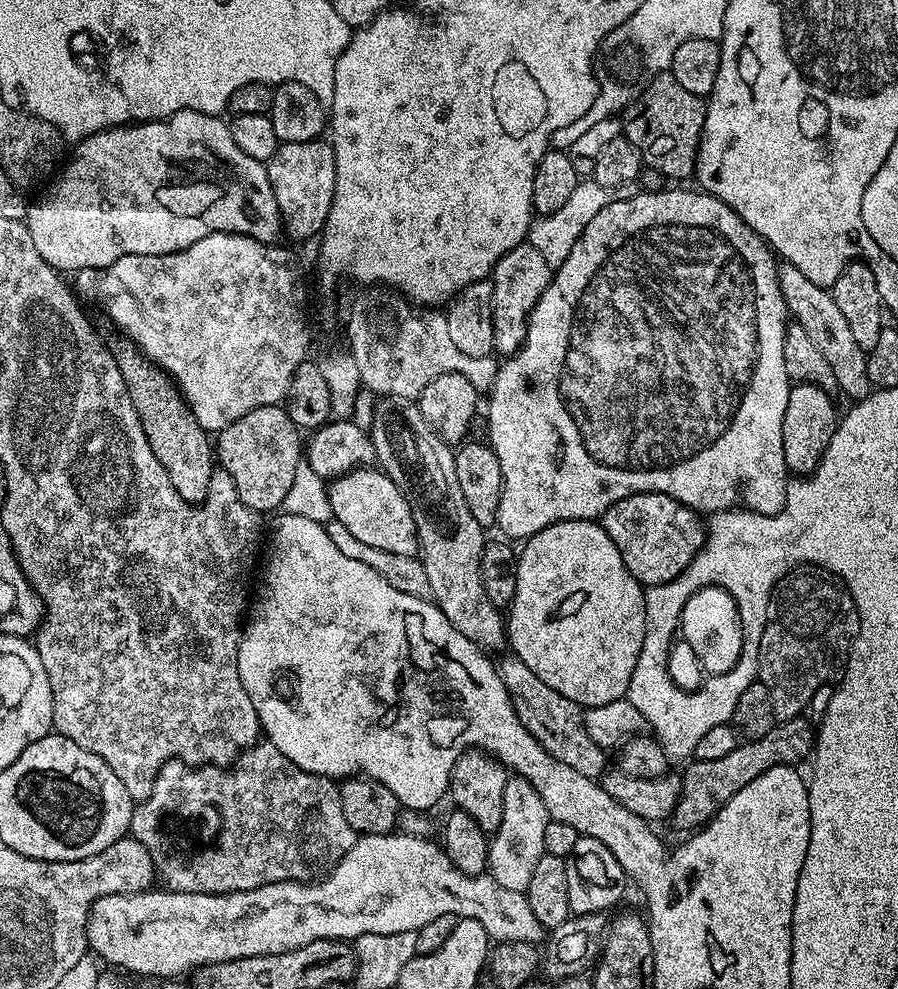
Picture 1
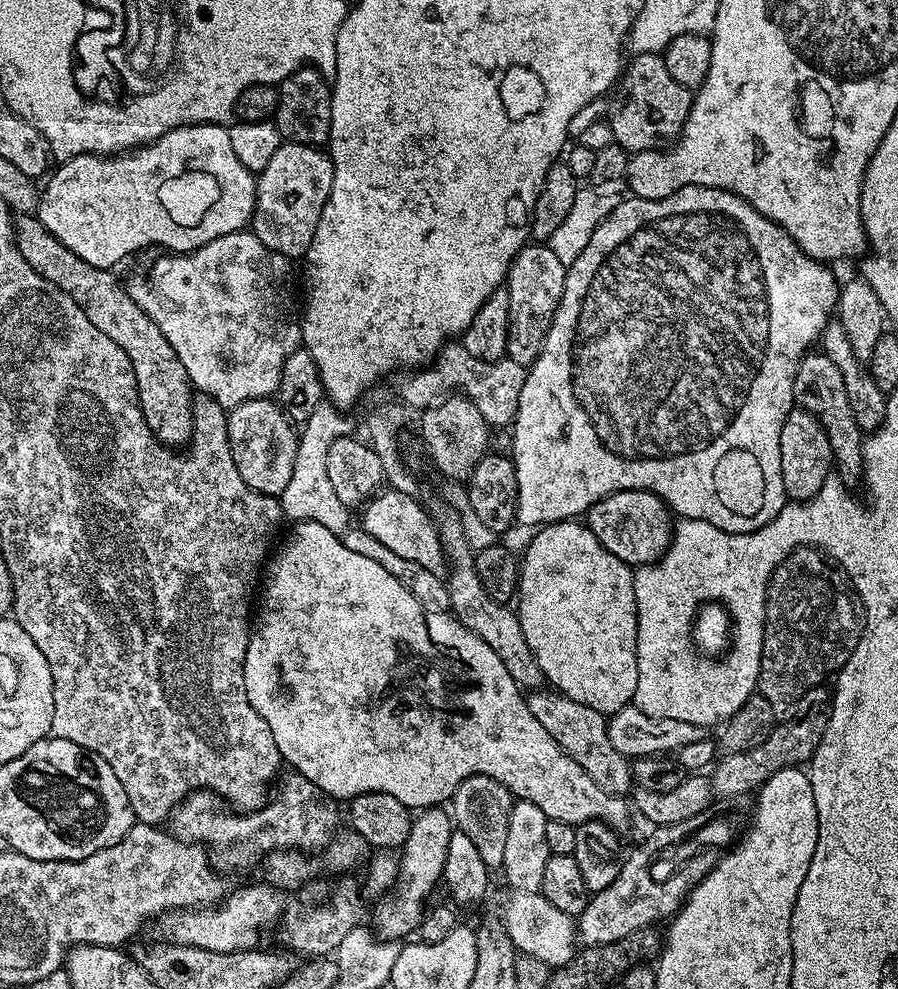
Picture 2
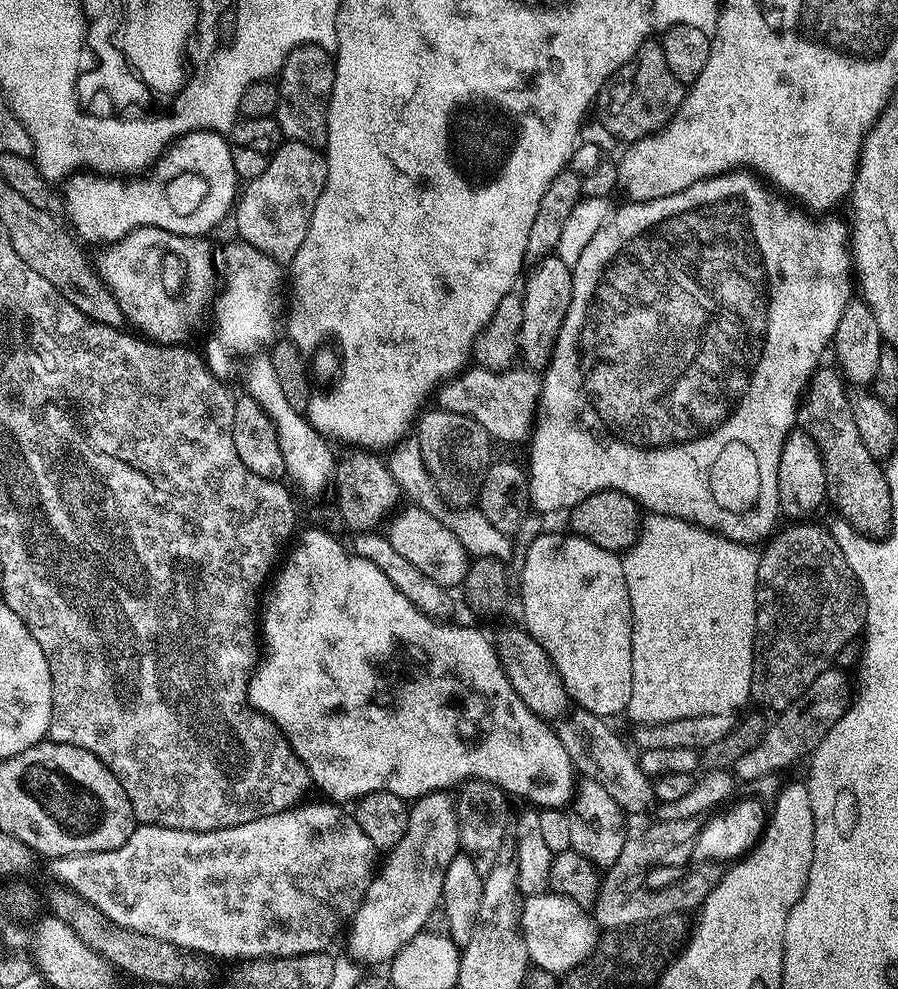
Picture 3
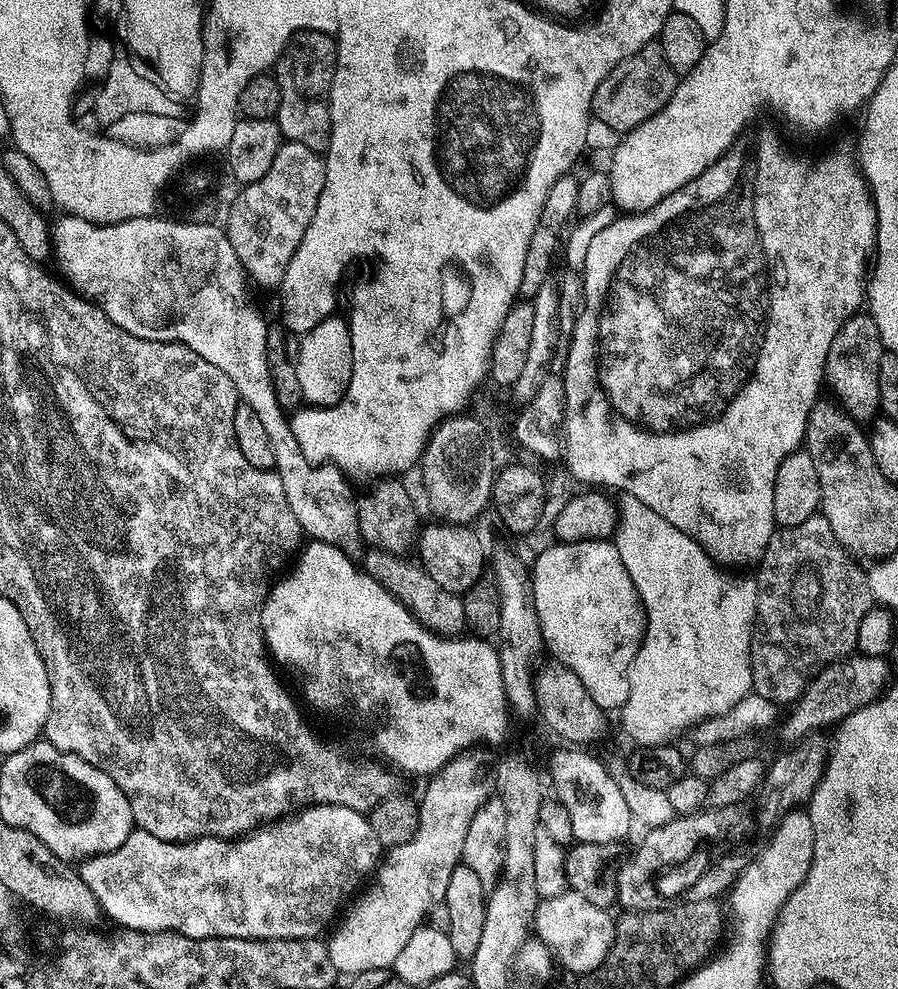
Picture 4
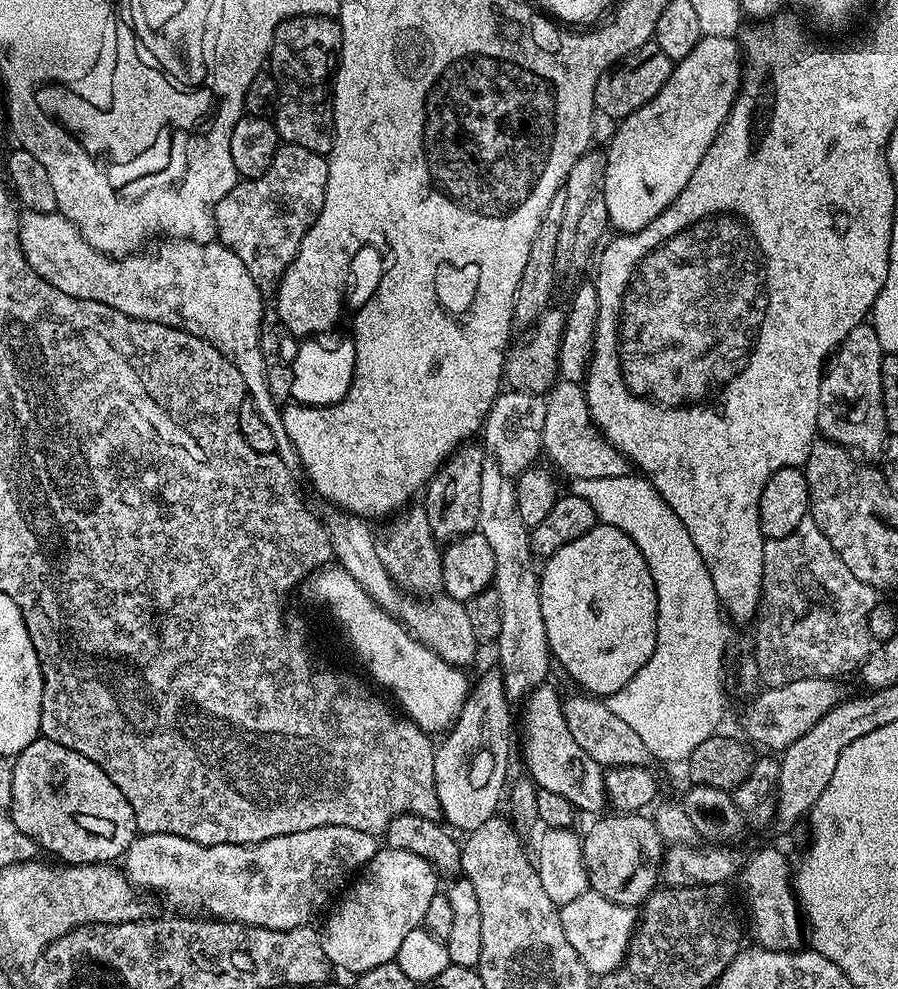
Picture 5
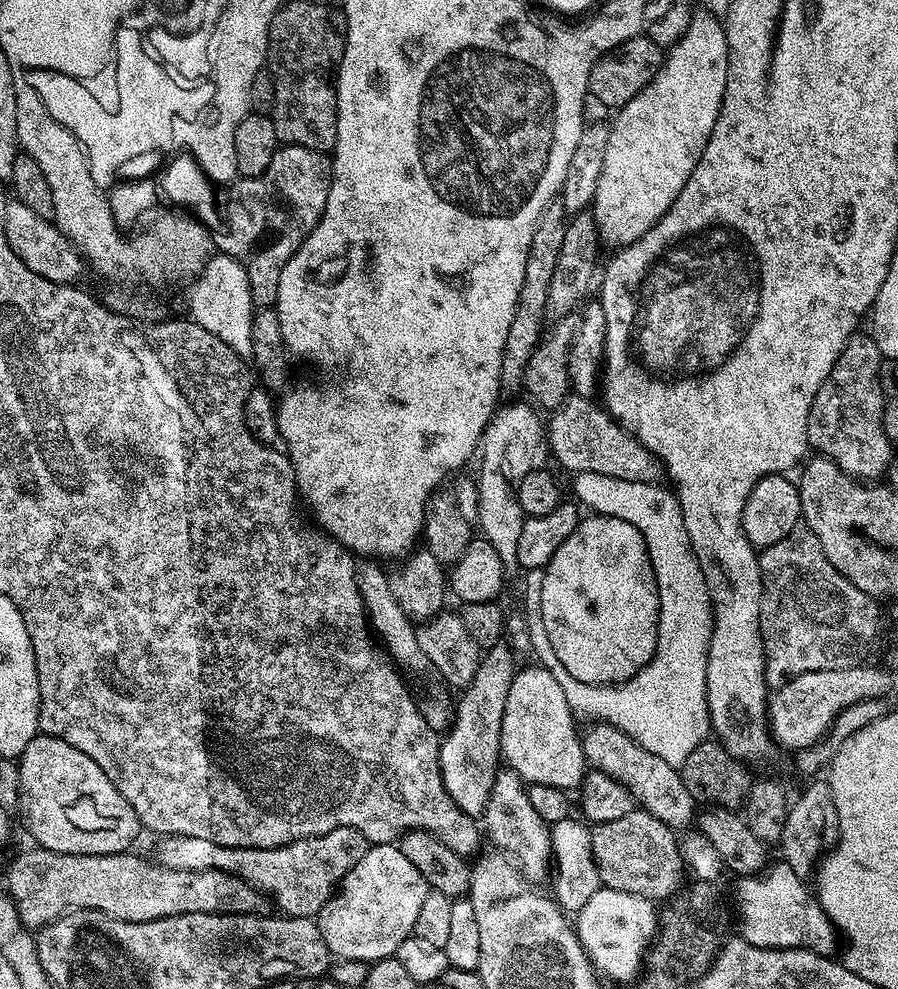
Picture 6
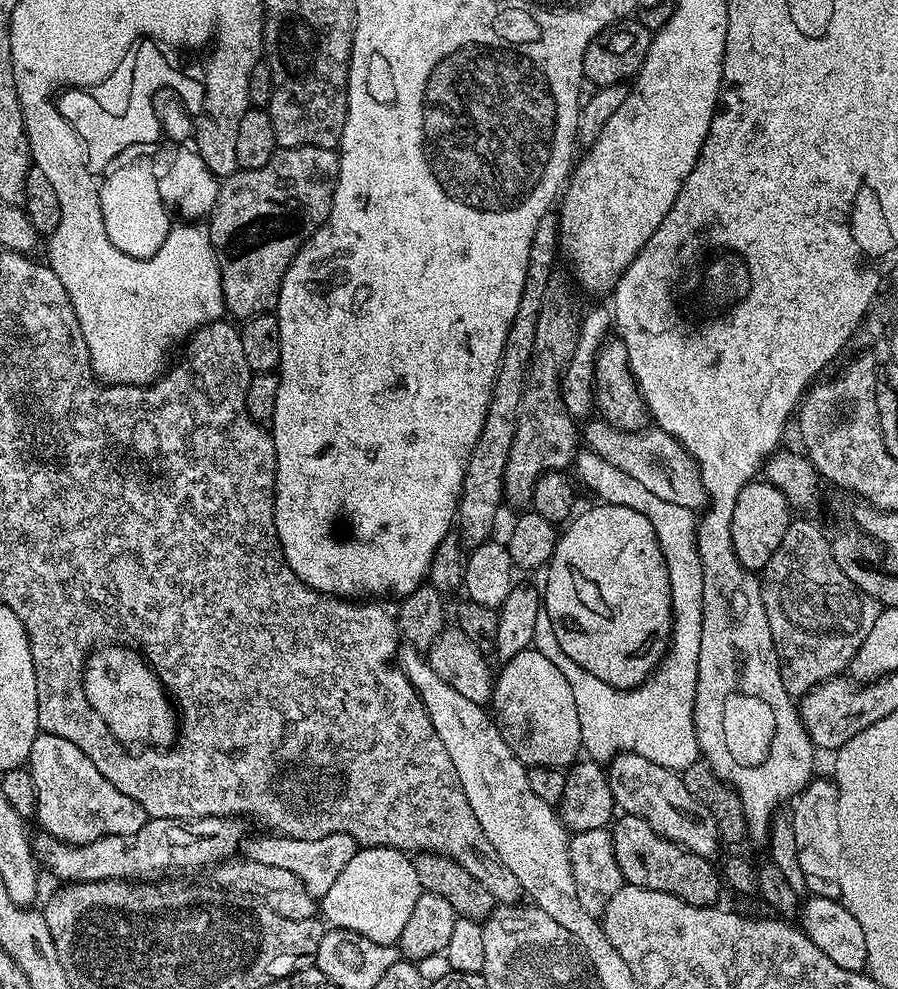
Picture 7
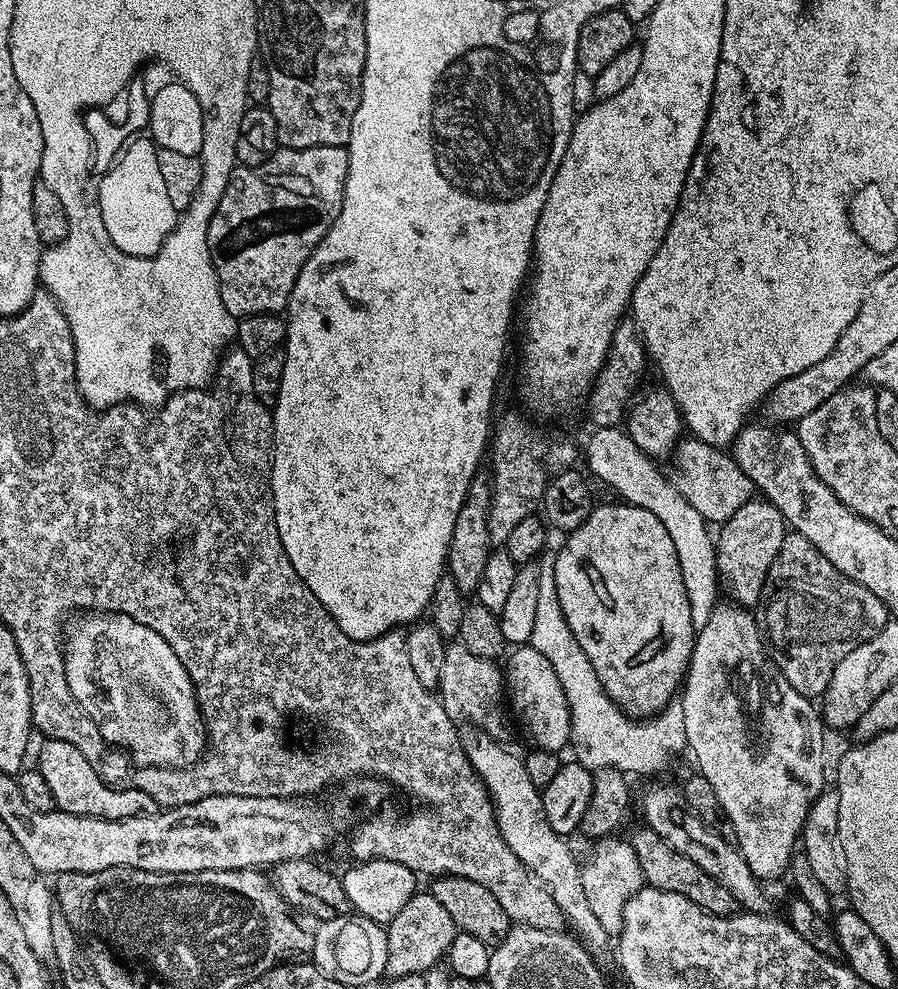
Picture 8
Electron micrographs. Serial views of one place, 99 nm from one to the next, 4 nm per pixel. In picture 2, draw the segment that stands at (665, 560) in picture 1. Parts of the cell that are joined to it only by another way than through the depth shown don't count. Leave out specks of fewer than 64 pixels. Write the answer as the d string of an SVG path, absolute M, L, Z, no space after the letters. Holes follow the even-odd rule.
M626 490L594 502L588 507L586 523L594 538L598 538L614 558L629 566L639 566L659 561L663 556L674 527L674 516L653 492Z

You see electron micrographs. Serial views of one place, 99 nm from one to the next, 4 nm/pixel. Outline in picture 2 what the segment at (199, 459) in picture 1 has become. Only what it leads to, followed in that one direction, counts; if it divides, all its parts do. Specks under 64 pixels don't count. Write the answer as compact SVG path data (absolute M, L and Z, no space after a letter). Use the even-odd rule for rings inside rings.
M17 215L14 227L16 229L16 245L18 250L22 250L22 258L26 258L26 262L30 262L30 266L34 266L34 270L38 270L38 274L42 274L42 278L46 278L46 282L54 282L54 286L58 286L58 290L62 290L62 294L70 294L70 298L74 298L74 302L78 302L82 314L86 314L86 318L90 318L90 322L94 322L94 326L98 326L98 330L102 330L102 334L106 334L106 338L118 342L118 346L122 346L122 350L126 352L126 358L130 358L130 366L134 370L136 389L140 399L140 409L146 418L146 426L151 430L153 436L165 446L187 445L188 441L192 439L194 389L186 374L186 366L182 366L178 354L174 354L174 346L170 346L170 342L166 342L162 330L158 330L156 323L128 297L125 285L118 284L113 271L90 266L90 262L82 262L82 258L78 258L73 252L66 250L66 246L62 246L62 242L58 242L58 238L54 238L54 234L50 234L50 230L46 230L46 226L42 226L39 215Z

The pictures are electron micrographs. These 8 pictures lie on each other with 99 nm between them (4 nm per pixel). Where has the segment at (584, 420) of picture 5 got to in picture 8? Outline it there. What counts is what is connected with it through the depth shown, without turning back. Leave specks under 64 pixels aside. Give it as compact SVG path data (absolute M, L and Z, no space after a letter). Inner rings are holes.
M684 438L677 443L670 463L676 471L674 483L682 498L686 498L686 502L690 502L690 506L694 506L694 510L698 510L709 525L723 526L734 510L738 510L738 506L753 499L754 486L750 478L723 447L695 438Z

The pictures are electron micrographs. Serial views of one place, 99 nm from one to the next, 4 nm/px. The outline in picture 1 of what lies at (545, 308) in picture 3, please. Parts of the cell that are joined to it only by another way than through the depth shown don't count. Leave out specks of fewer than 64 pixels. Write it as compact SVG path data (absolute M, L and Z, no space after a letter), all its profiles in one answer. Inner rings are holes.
M522 243L514 250L510 250L505 256L497 262L492 269L492 322L494 328L494 346L493 353L507 358L513 356L522 345L528 333L528 316L534 310L538 298L546 290L546 286L551 282L554 270L534 250L530 243Z

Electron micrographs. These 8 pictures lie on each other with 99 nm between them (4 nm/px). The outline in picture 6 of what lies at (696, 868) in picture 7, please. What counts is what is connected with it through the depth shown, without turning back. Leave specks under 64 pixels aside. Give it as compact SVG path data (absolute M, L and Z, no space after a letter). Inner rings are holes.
M633 810L626 814L626 818L614 818L614 822L595 825L591 834L592 853L603 887L626 894L638 894L653 902L667 902L685 887L686 865L681 841L677 833L654 818L654 814Z

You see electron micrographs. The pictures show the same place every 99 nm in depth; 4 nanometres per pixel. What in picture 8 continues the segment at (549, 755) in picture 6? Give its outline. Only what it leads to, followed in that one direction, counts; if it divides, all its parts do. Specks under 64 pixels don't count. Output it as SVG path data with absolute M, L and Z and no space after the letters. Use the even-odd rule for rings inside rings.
M516 646L511 652L507 657L508 668L506 664L503 669L506 700L511 715L512 712L516 715L516 720L533 749L555 753L559 753L560 748L567 749L572 738L570 706L566 702L562 682L558 682L558 674L554 674L554 666L550 666L550 658L538 654L538 650L530 646Z

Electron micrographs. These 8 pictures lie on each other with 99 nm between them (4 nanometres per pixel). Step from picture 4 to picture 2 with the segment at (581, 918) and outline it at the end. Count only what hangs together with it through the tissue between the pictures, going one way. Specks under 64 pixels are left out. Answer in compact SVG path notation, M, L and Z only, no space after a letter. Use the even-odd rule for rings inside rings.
M509 891L507 895L502 923L517 953L539 958L548 964L549 969L570 962L578 951L577 921L556 906L550 906L550 902L546 902L546 898L539 892Z

